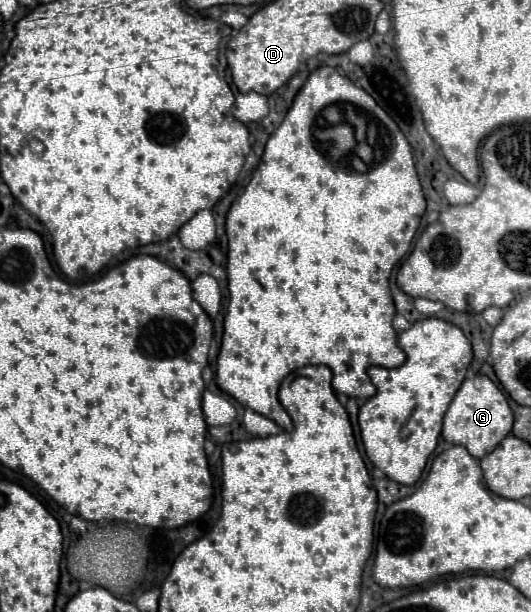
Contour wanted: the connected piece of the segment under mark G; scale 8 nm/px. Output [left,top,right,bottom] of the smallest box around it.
[442,375,514,459]

